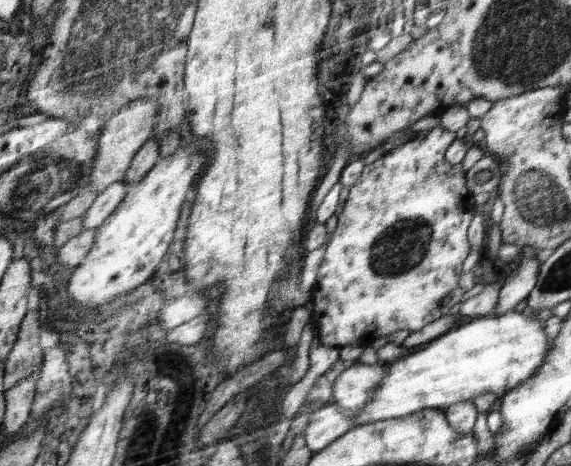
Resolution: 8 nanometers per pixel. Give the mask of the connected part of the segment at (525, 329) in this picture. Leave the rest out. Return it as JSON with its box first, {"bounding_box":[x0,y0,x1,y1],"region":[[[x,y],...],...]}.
{"bounding_box":[349,311,552,427],"region":[[[512,311],[511,313],[501,316],[475,317],[472,322],[468,322],[468,324],[464,324],[464,326],[456,328],[456,330],[450,330],[444,335],[438,337],[438,339],[429,342],[426,345],[426,348],[414,351],[412,354],[405,354],[400,359],[386,365],[386,375],[384,375],[383,382],[379,384],[375,396],[373,396],[359,411],[349,413],[352,420],[355,422],[355,426],[353,427],[364,425],[366,422],[374,422],[374,420],[398,419],[400,416],[416,414],[418,411],[427,409],[444,410],[453,404],[465,400],[472,400],[475,396],[483,395],[486,392],[494,392],[498,395],[504,395],[506,392],[511,391],[514,387],[519,387],[525,380],[530,379],[532,375],[535,375],[535,373],[543,367],[544,360],[547,359],[547,355],[551,352],[552,342],[552,339],[548,338],[547,334],[544,333],[543,322],[535,319],[531,312],[528,311],[521,314],[516,311]]]}

